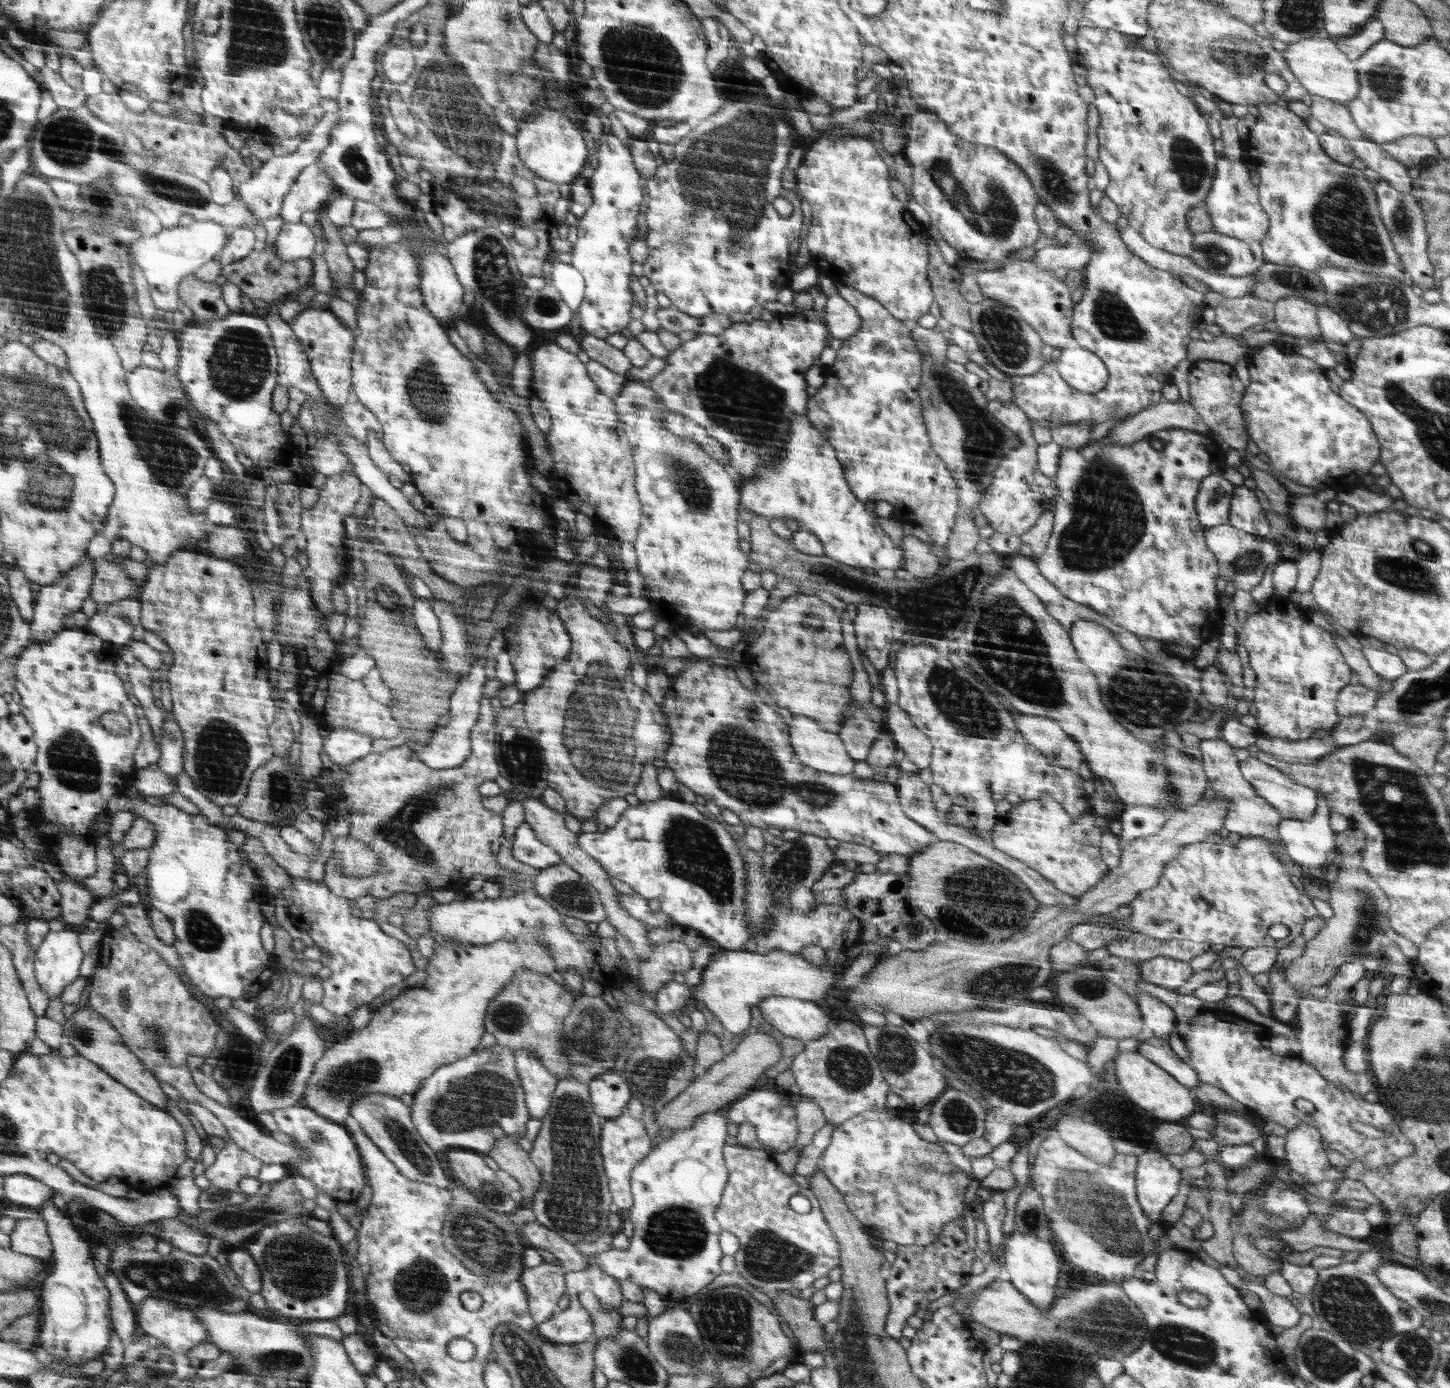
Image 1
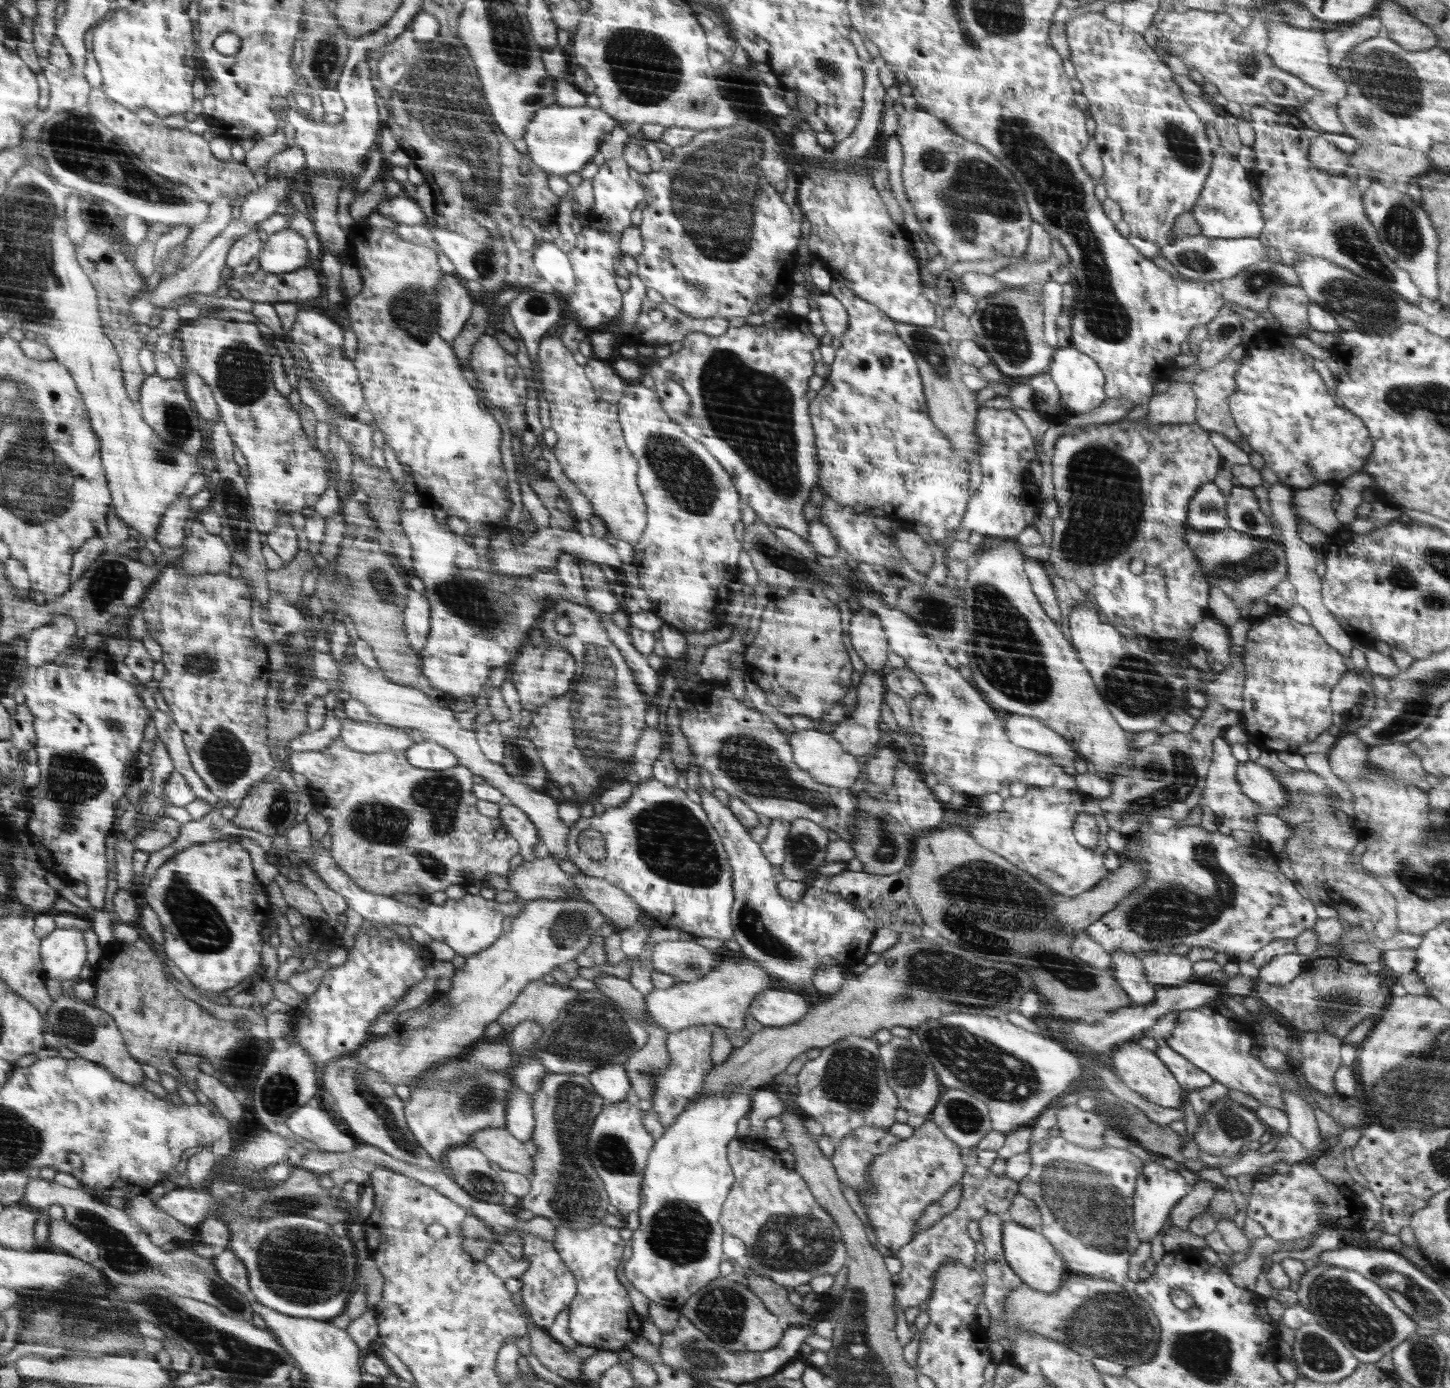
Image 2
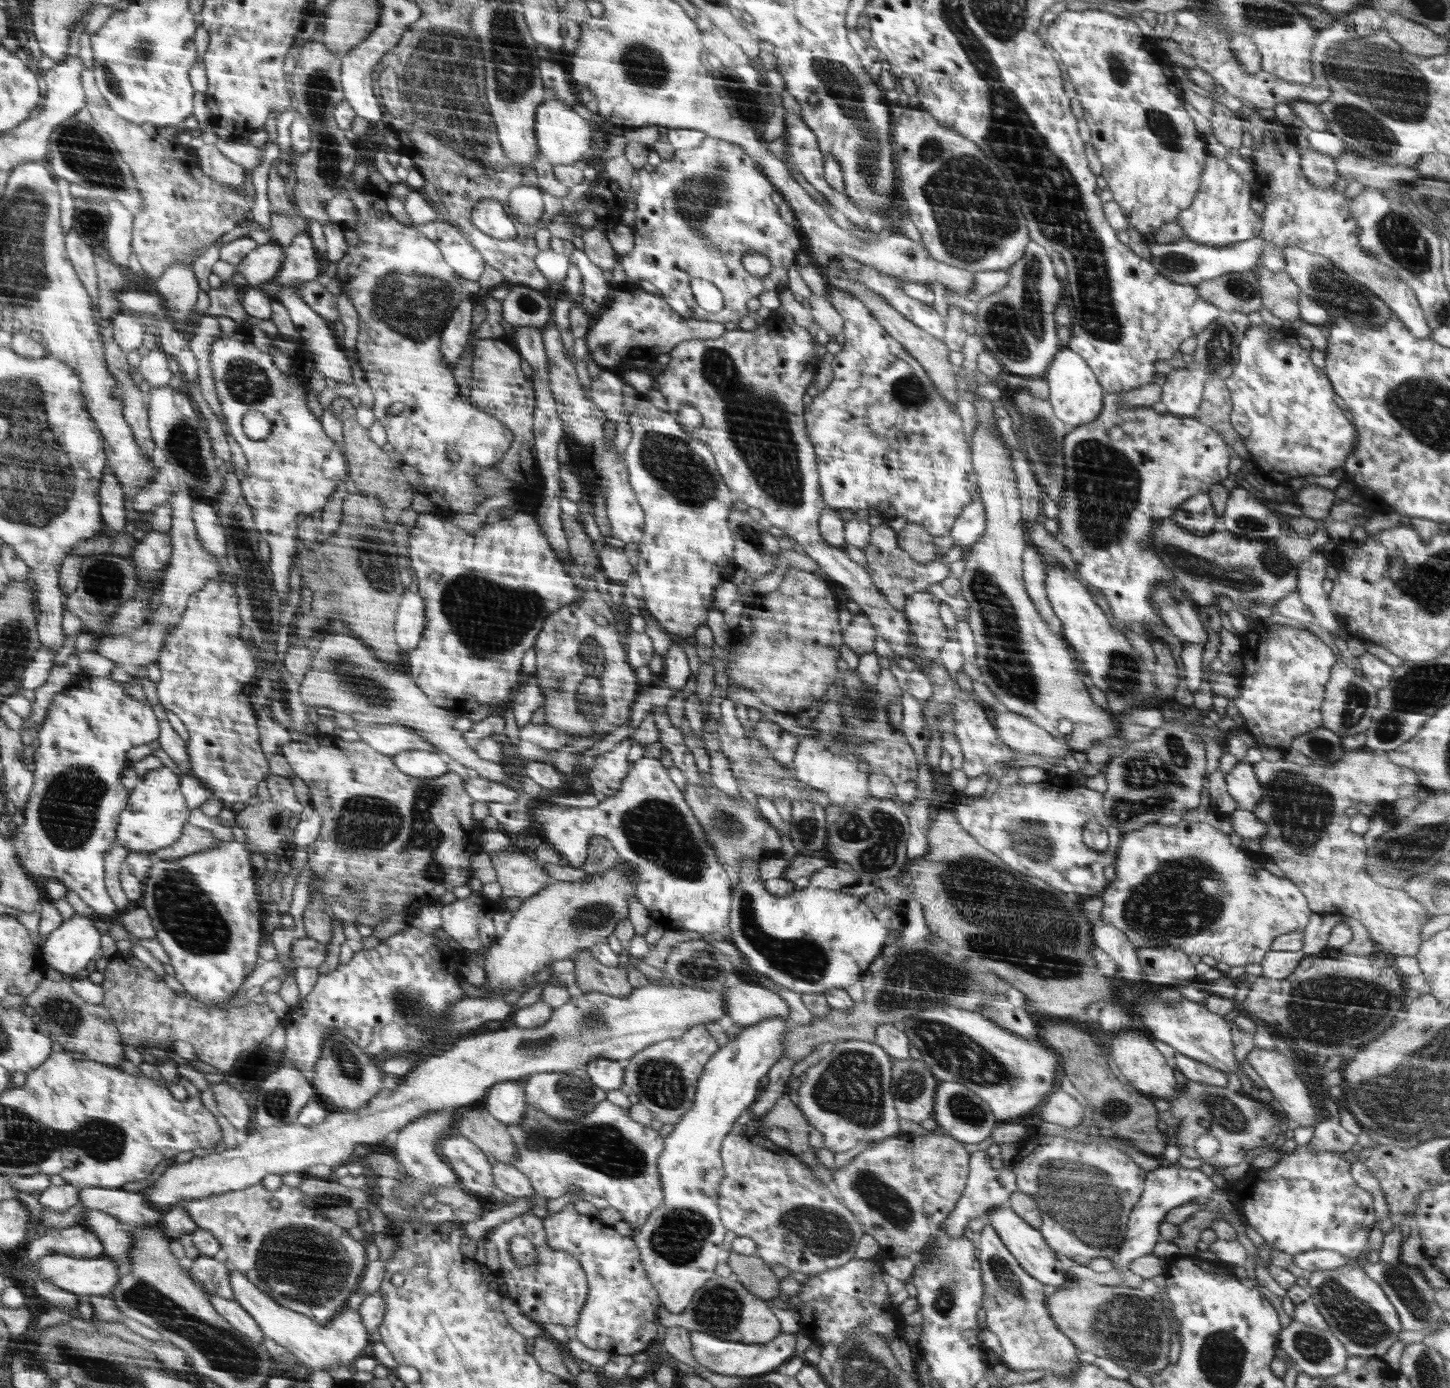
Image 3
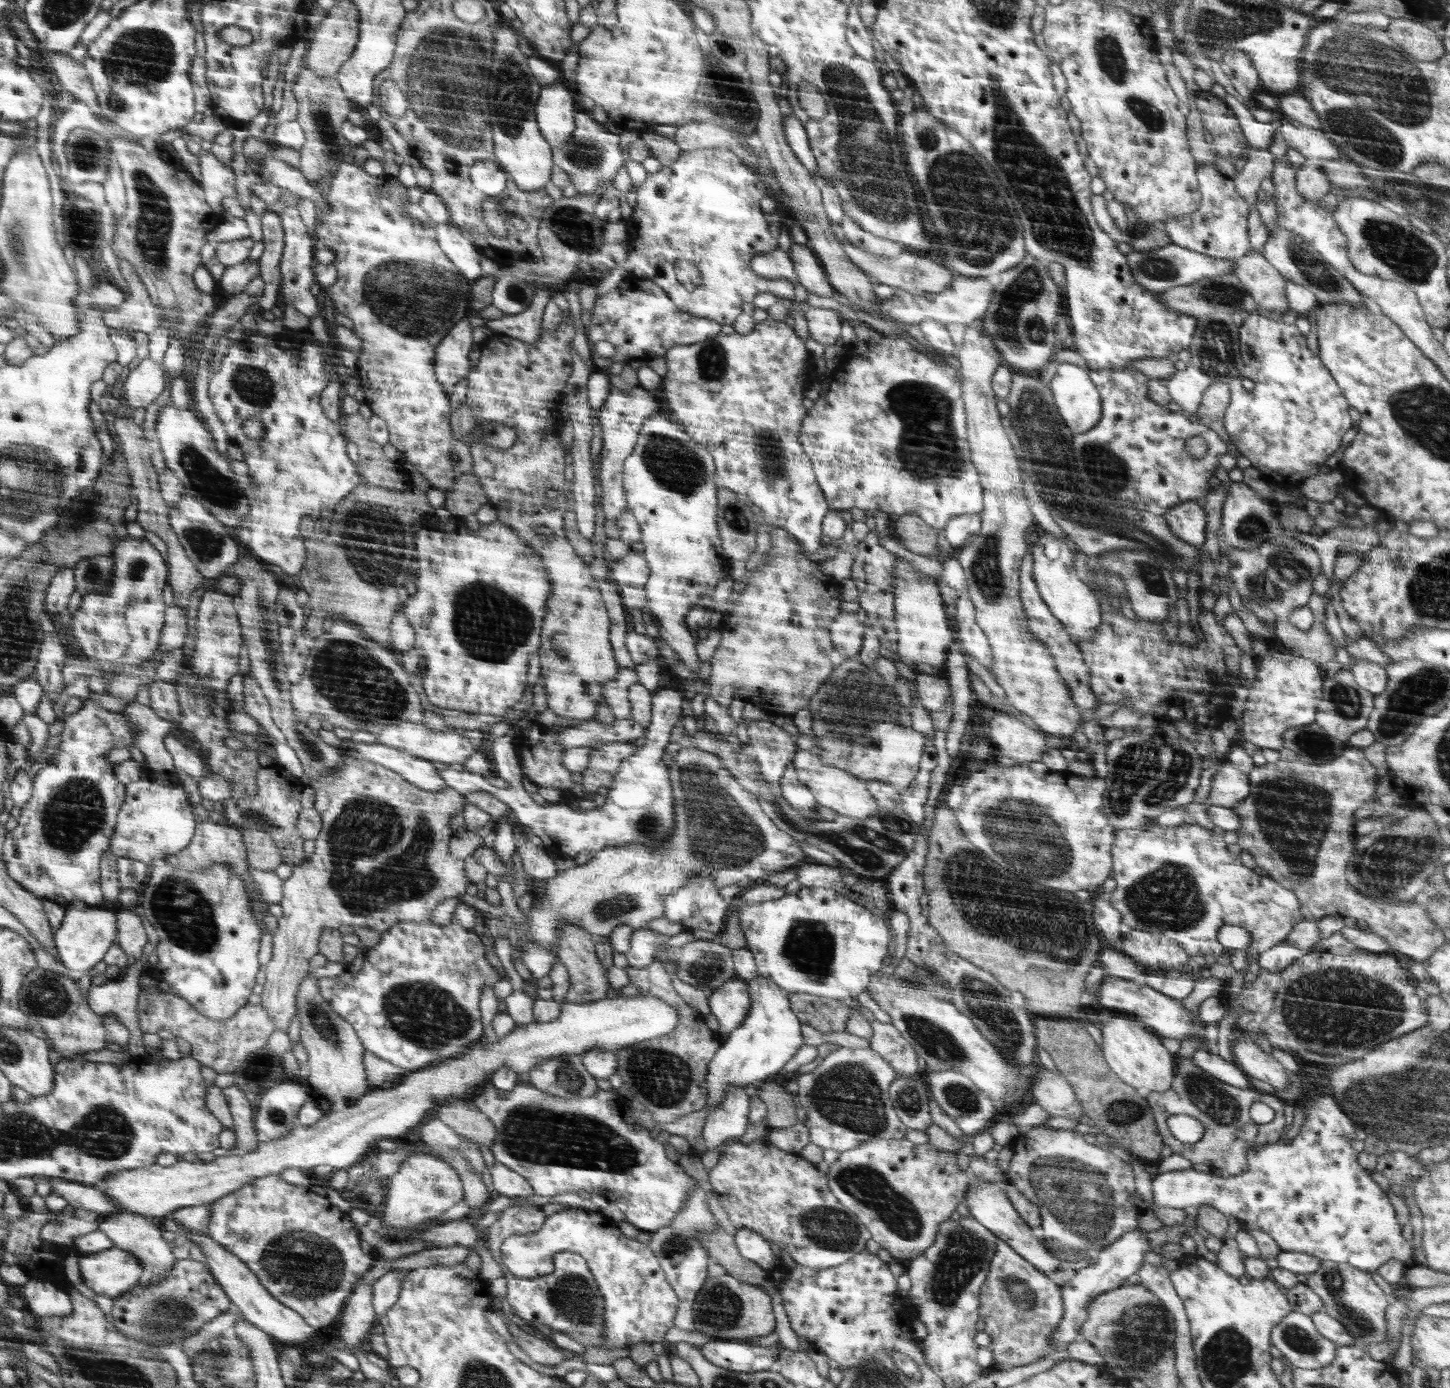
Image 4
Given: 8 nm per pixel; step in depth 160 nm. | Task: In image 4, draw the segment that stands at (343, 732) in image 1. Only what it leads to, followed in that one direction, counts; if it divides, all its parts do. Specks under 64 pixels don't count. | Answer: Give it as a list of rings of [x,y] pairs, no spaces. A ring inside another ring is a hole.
[[[403,722],[398,726],[388,726],[386,730],[382,730],[378,734],[378,742],[384,746],[394,748],[411,756],[418,756],[430,762],[440,762],[446,765],[451,763],[465,763],[465,761],[476,752],[476,749],[470,743],[470,740],[465,736],[464,732],[440,732],[429,730],[422,723],[414,724]]]

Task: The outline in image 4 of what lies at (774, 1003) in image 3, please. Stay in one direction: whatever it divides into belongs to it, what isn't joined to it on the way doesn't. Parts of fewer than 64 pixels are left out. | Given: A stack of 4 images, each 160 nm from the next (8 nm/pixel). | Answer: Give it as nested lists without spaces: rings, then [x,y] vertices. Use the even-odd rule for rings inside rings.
[[[738,977],[727,980],[711,991],[709,1006],[711,1014],[718,1019],[720,1035],[728,1036],[753,1008],[748,981]]]

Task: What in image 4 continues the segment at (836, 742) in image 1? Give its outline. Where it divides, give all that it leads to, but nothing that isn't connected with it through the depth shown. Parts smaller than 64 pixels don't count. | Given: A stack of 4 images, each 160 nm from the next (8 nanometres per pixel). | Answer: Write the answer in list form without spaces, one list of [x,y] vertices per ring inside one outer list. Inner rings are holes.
[[[798,749],[794,754],[792,764],[796,768],[798,779],[810,788],[818,806],[830,808],[838,815],[848,816],[854,820],[865,820],[877,813],[877,802],[870,794],[869,788],[866,788],[866,782],[862,782],[860,778],[856,778],[838,767],[822,763],[819,754],[816,754],[814,750]]]

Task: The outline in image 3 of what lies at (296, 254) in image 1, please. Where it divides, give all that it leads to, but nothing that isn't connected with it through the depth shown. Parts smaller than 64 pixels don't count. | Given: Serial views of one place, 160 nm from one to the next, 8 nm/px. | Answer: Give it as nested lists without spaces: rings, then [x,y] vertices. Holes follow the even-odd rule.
[[[271,238],[268,243],[252,250],[235,268],[236,273],[240,273],[248,281],[248,286],[260,286],[276,278],[285,262],[286,251]]]

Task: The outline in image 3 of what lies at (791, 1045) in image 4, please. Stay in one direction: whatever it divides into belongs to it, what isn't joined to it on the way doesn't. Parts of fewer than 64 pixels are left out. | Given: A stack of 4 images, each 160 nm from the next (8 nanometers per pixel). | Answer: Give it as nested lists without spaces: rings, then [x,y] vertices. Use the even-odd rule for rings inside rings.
[[[768,1018],[766,1021],[747,1026],[735,1039],[729,1040],[725,1046],[717,1050],[705,1066],[705,1072],[701,1074],[693,1106],[680,1121],[674,1124],[672,1133],[666,1137],[665,1152],[659,1156],[658,1162],[665,1202],[660,1209],[654,1211],[642,1227],[638,1228],[640,1234],[633,1238],[641,1252],[642,1265],[645,1266],[648,1282],[654,1286],[654,1290],[658,1291],[658,1298],[661,1299],[664,1308],[672,1314],[685,1312],[697,1291],[702,1289],[714,1274],[726,1234],[726,1227],[721,1222],[718,1207],[719,1182],[724,1178],[719,1150],[734,1120],[742,1112],[746,1112],[746,1108],[756,1098],[760,1078],[764,1078],[768,1070],[783,1058],[785,1054],[783,1038],[792,1024],[791,1021],[782,1018]]]

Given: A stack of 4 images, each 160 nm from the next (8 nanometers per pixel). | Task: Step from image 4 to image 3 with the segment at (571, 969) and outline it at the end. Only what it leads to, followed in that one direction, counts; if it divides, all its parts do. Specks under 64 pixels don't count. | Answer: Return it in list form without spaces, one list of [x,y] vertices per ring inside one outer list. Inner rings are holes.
[[[591,949],[576,952],[571,957],[575,969],[576,986],[582,994],[599,992],[625,997],[635,989],[628,983],[627,973],[632,969],[629,962],[625,966],[609,967],[597,961]]]

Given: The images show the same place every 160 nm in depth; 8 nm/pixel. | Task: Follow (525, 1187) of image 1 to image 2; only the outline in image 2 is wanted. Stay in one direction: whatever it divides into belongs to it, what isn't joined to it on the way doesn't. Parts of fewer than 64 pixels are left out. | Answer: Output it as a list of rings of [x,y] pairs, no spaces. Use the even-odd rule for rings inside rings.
[[[504,1127],[485,1128],[472,1136],[472,1145],[500,1169],[531,1176],[534,1158],[529,1147]]]

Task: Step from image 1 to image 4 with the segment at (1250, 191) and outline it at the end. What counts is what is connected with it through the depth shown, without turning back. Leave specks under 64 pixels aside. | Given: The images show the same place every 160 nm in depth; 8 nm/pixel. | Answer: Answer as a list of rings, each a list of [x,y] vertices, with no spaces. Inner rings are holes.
[[[1211,164],[1198,166],[1196,169],[1201,205],[1198,210],[1166,219],[1164,230],[1174,245],[1200,252],[1206,257],[1220,259],[1243,258],[1252,250],[1248,240],[1248,219],[1250,205],[1236,192],[1234,181],[1223,175]]]

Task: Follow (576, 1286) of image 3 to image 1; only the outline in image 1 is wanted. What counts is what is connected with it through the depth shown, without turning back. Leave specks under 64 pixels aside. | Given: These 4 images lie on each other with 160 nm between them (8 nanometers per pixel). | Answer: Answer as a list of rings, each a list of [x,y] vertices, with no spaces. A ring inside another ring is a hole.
[[[543,1261],[522,1274],[520,1283],[530,1294],[530,1314],[539,1325],[557,1312],[558,1301],[569,1293],[561,1264]]]

